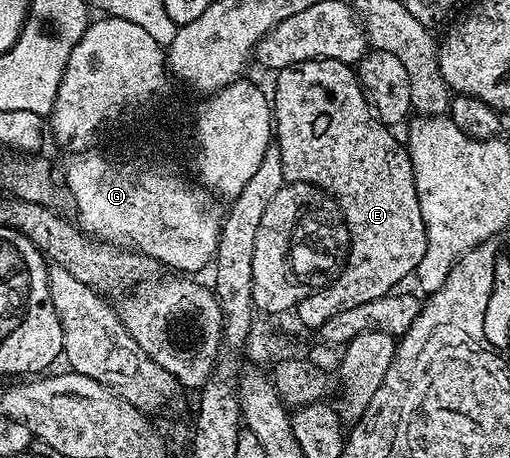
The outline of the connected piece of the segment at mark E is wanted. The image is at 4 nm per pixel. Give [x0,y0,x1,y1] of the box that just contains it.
[271,58,427,328]

